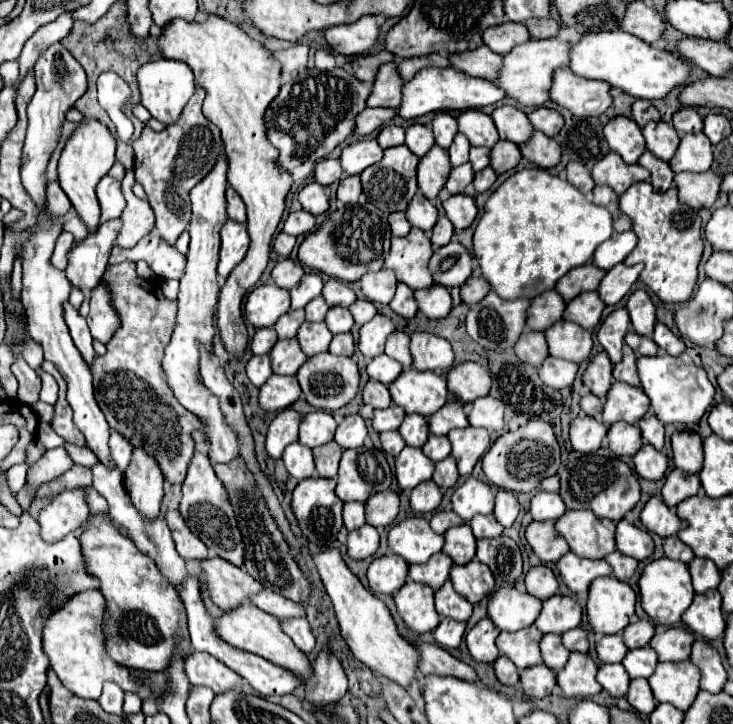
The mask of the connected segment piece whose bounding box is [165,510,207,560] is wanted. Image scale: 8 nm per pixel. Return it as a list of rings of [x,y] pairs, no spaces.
[[[167,510],[165,520],[171,528],[171,534],[173,534],[173,540],[175,540],[175,546],[177,546],[177,552],[181,558],[185,558],[185,560],[207,558],[207,546],[187,528],[179,510]]]

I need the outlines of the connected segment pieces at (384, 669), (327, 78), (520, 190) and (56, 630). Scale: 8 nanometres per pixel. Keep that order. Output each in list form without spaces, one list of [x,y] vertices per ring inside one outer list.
[[[337,548],[313,554],[313,562],[317,566],[317,572],[321,576],[321,582],[333,602],[337,622],[341,626],[341,636],[351,648],[353,656],[359,658],[363,664],[367,664],[373,672],[401,684],[403,688],[409,686],[415,680],[417,650],[399,636],[397,626],[393,622],[393,616],[383,600],[379,600],[373,592],[369,592],[359,578],[347,568],[345,560],[341,558],[341,552]]]
[[[311,68],[285,82],[265,112],[267,138],[279,150],[279,168],[293,172],[295,166],[307,160],[317,162],[325,158],[339,142],[353,134],[355,116],[365,108],[369,92],[371,84],[357,80],[343,68],[333,68],[331,72]]]
[[[527,168],[511,174],[487,200],[485,214],[479,218],[473,252],[479,260],[483,278],[493,286],[493,290],[505,298],[535,298],[547,290],[553,290],[557,280],[565,276],[571,268],[577,268],[589,261],[593,262],[595,248],[609,240],[613,234],[613,218],[609,210],[589,202],[575,186],[559,176],[549,174],[541,168]]]
[[[85,590],[81,594],[75,594],[73,598],[67,598],[61,610],[55,610],[53,614],[49,614],[49,620],[45,620],[45,626],[43,626],[43,650],[49,658],[51,670],[57,674],[63,686],[67,686],[79,698],[97,700],[101,696],[103,682],[115,682],[125,692],[135,692],[143,700],[151,694],[155,694],[155,698],[163,696],[167,688],[165,672],[125,670],[117,666],[105,654],[103,632],[101,632],[103,610],[105,610],[103,594],[99,590]]]

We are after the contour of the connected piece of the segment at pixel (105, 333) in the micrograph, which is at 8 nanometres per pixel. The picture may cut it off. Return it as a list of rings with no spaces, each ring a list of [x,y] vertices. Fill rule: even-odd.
[[[103,284],[91,292],[91,310],[89,310],[87,322],[93,334],[93,340],[99,340],[103,344],[107,344],[113,332],[119,328],[117,312],[113,310],[109,290]]]

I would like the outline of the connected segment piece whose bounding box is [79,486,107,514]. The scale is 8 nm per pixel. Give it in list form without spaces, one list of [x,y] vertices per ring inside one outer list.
[[[79,488],[85,494],[85,500],[89,502],[89,510],[91,514],[105,514],[107,512],[107,502],[93,490],[93,488]]]

